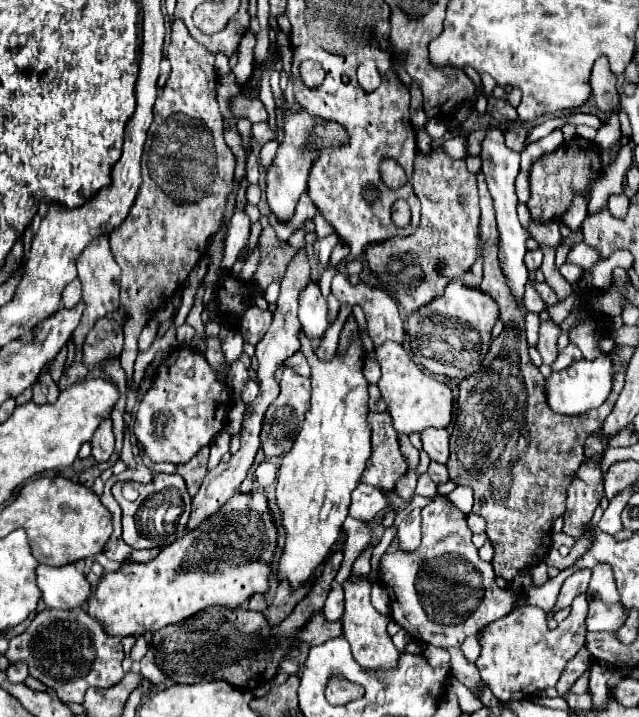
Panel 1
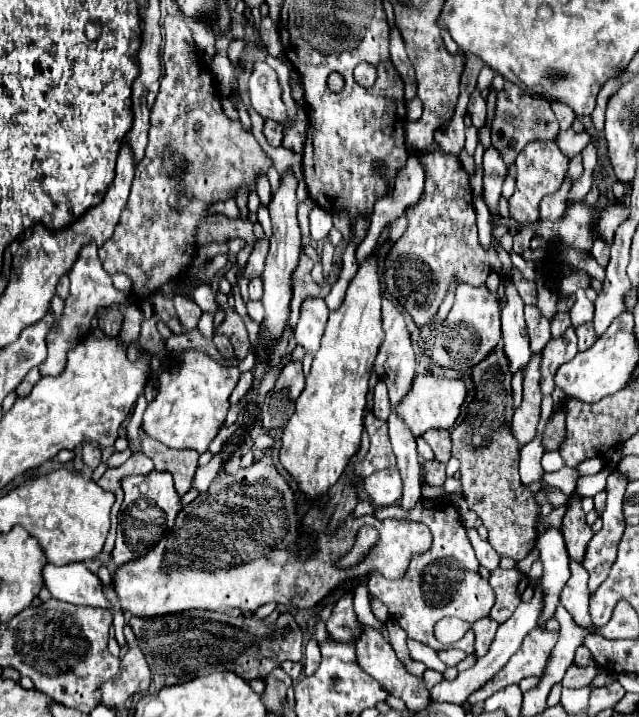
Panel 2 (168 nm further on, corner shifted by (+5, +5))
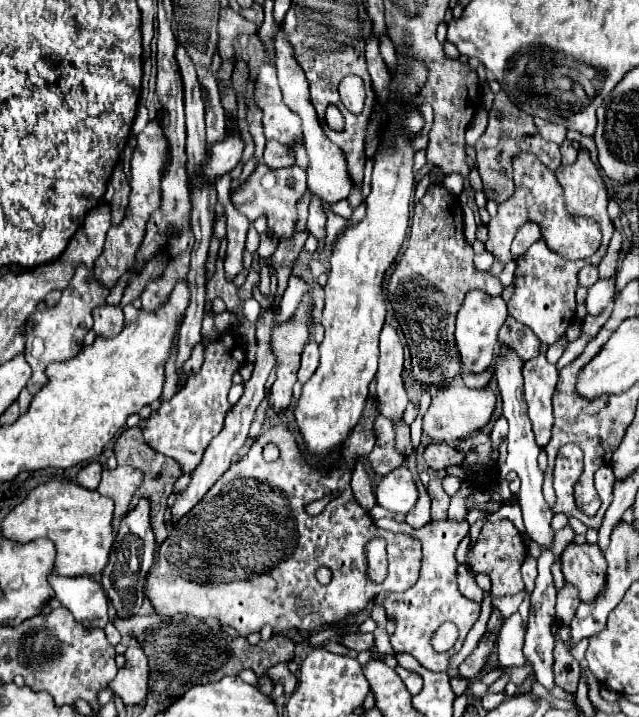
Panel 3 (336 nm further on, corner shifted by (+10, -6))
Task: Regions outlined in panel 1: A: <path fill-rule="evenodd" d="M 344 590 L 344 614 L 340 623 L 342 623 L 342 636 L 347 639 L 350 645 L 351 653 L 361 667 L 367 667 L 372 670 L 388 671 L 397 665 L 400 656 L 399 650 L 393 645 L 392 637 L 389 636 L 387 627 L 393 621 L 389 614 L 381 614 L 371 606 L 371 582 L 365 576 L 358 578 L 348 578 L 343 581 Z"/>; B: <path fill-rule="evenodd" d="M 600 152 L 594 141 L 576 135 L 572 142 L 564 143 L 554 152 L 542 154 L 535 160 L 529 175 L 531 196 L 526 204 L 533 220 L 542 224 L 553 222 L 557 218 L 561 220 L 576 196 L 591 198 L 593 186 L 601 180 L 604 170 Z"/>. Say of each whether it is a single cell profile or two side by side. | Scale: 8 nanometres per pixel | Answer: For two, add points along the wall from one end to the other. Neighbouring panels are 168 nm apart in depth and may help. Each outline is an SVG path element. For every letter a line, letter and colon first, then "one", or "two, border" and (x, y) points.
A: one
B: one

